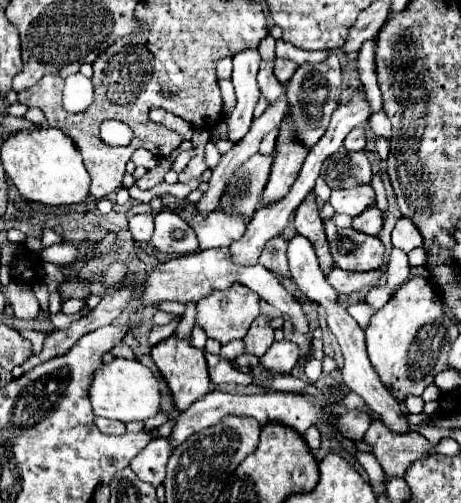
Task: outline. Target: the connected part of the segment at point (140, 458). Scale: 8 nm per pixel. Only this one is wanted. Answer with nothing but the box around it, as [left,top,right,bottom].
[130,439,172,487]

